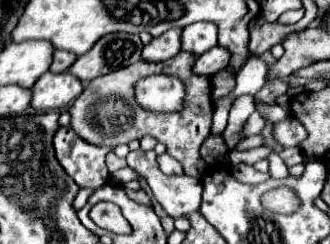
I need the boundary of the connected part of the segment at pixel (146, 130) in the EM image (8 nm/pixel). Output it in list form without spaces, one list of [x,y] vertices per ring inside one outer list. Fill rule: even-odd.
[[[179,52],[177,56],[163,60],[163,62],[145,62],[139,60],[127,68],[115,70],[111,74],[99,76],[91,80],[81,96],[73,102],[69,108],[71,114],[71,128],[87,142],[97,144],[97,146],[119,146],[119,144],[129,144],[131,140],[139,140],[143,136],[153,136],[161,144],[167,146],[167,154],[173,156],[175,160],[181,162],[183,170],[191,178],[201,178],[205,174],[207,164],[199,156],[199,148],[203,140],[211,134],[211,116],[213,116],[213,106],[209,98],[209,78],[203,74],[193,72],[197,56],[189,52]],[[147,74],[175,74],[183,78],[187,86],[187,96],[185,96],[185,108],[181,112],[173,114],[151,114],[149,110],[139,110],[135,102],[131,102],[131,86],[135,84],[135,78],[147,76]]]

